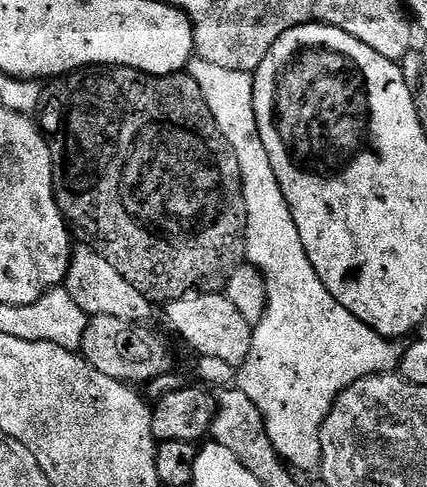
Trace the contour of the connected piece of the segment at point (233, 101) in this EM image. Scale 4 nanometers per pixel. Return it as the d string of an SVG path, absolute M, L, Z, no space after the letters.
M206 65L201 68L193 70L192 76L196 83L200 83L202 94L206 96L206 102L212 115L217 119L218 126L230 138L242 168L242 187L246 195L246 214L249 221L246 224L246 259L251 266L259 265L266 272L266 313L262 320L257 322L256 330L253 332L253 360L249 362L250 370L240 381L240 388L266 416L266 426L278 453L295 470L314 471L314 468L319 468L324 457L323 425L337 404L338 397L365 377L395 372L402 364L404 349L397 340L382 337L374 330L373 325L352 315L348 307L341 305L330 294L318 274L318 268L312 263L298 229L295 213L290 209L283 186L271 164L271 157L259 136L255 113L255 78L248 73L228 71L228 67Z

